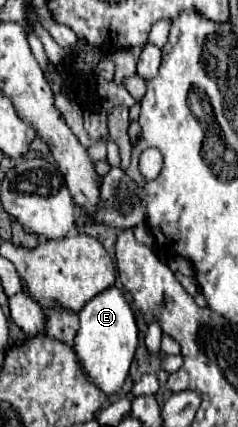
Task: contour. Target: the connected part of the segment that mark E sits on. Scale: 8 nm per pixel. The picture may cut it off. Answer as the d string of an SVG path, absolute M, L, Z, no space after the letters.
M116 286L106 288L104 292L96 294L82 310L80 310L80 330L76 334L76 354L84 366L84 372L104 390L106 394L116 394L130 370L138 348L138 326L130 302L126 300L124 292Z

